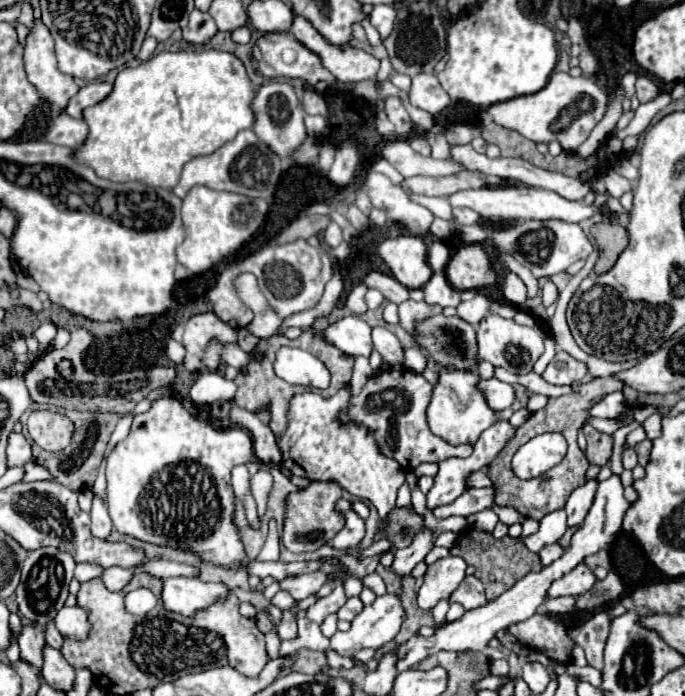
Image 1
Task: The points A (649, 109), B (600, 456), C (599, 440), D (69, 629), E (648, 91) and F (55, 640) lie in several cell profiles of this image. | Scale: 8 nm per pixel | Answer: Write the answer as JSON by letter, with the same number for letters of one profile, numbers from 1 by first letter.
{"A":1,"B":2,"C":2,"D":3,"E":4,"F":5}

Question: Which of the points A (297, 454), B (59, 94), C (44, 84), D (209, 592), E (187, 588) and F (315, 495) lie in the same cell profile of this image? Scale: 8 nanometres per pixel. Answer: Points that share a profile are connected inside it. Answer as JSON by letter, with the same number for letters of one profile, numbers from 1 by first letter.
{"A":1,"B":2,"C":2,"D":3,"E":3,"F":4}

